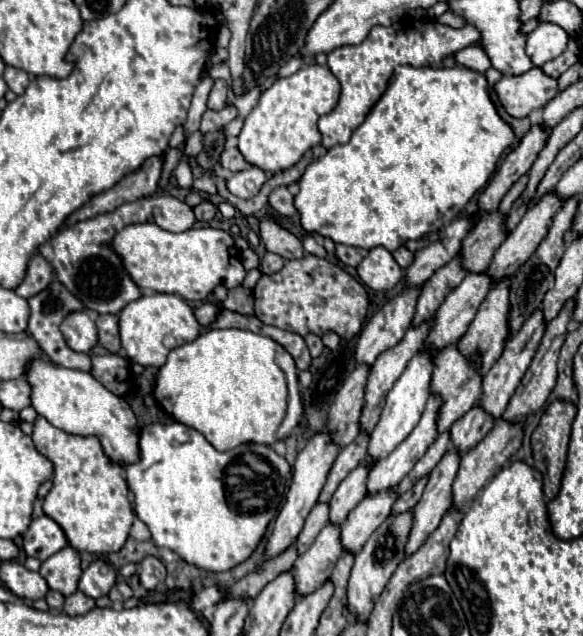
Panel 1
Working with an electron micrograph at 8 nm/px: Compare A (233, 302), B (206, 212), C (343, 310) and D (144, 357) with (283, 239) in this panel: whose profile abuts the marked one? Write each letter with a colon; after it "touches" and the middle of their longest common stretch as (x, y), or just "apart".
A: apart
B: apart
C: touches (295, 258)
D: apart

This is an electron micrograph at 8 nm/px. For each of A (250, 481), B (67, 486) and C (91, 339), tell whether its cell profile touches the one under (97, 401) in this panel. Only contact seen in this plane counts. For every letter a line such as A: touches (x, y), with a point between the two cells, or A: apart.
A: touches (138, 450)
B: touches (83, 436)
C: apart

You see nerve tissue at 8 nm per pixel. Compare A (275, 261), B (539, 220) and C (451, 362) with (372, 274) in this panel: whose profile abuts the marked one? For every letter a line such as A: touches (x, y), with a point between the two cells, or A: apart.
A: apart
B: apart
C: apart

